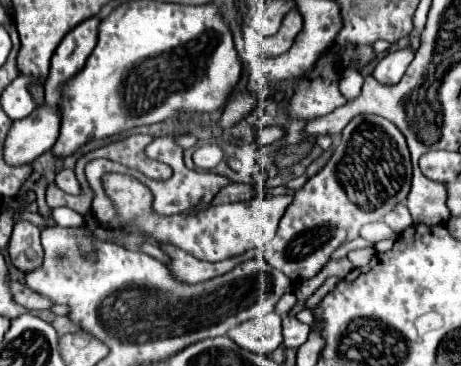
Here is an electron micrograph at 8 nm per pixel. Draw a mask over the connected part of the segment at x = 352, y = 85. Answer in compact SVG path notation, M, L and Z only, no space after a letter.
M346 70L342 80L340 80L340 92L350 100L350 98L356 98L360 94L360 88L362 88L362 74L358 70Z

